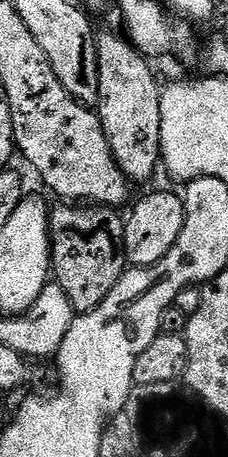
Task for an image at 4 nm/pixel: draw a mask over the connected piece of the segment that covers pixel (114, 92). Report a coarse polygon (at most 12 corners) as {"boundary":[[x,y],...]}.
{"boundary":[[127,36],[96,38],[98,116],[120,170],[162,165],[162,85]]}

